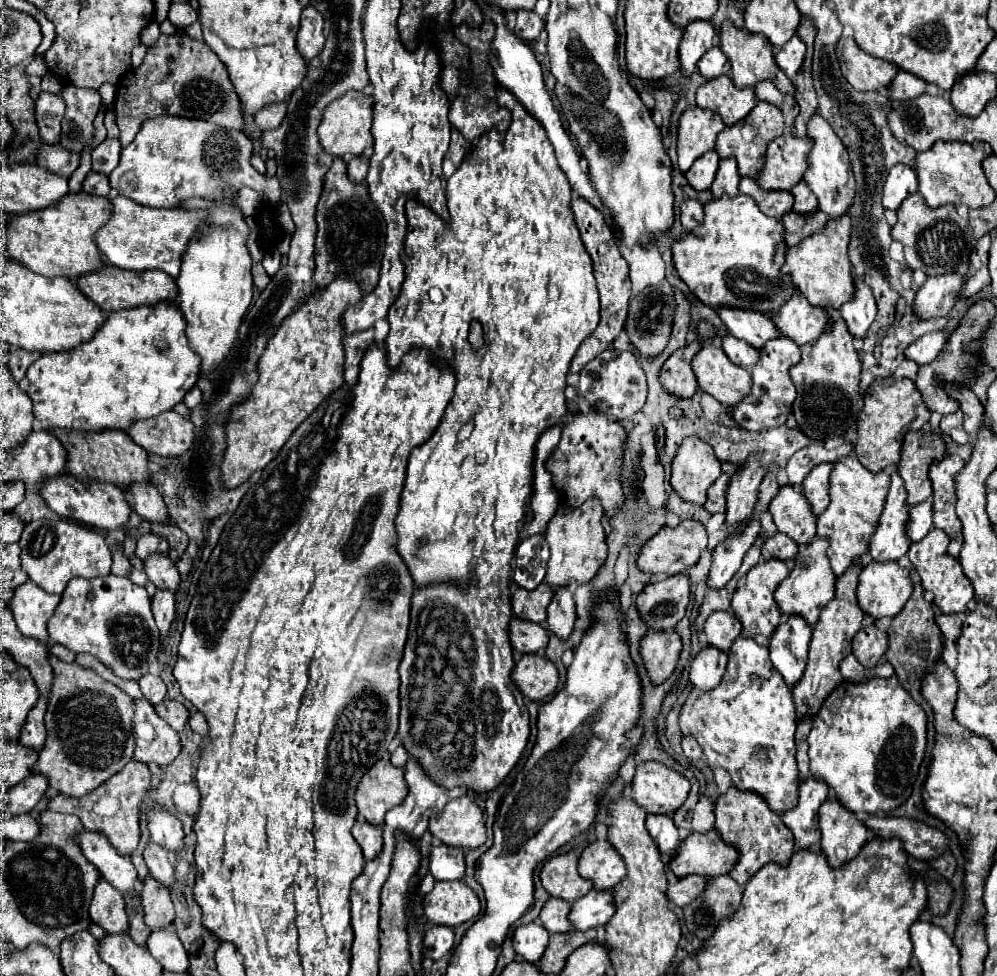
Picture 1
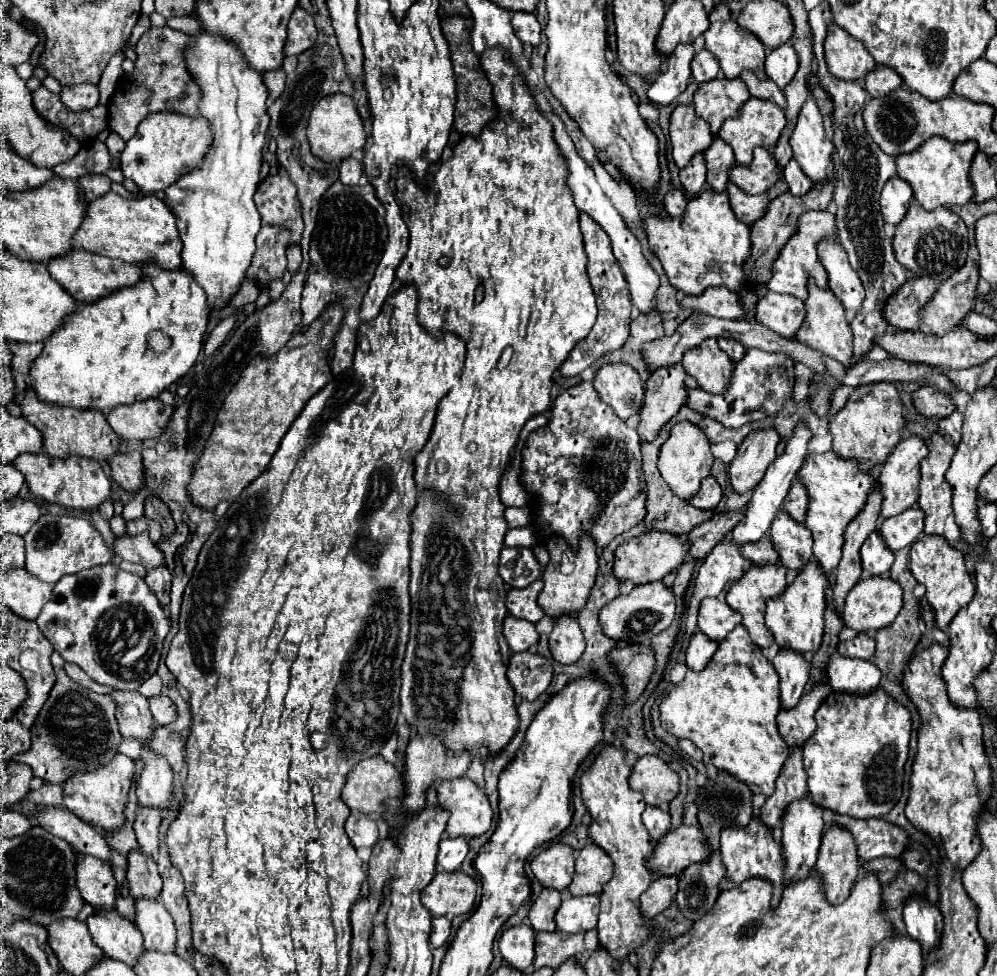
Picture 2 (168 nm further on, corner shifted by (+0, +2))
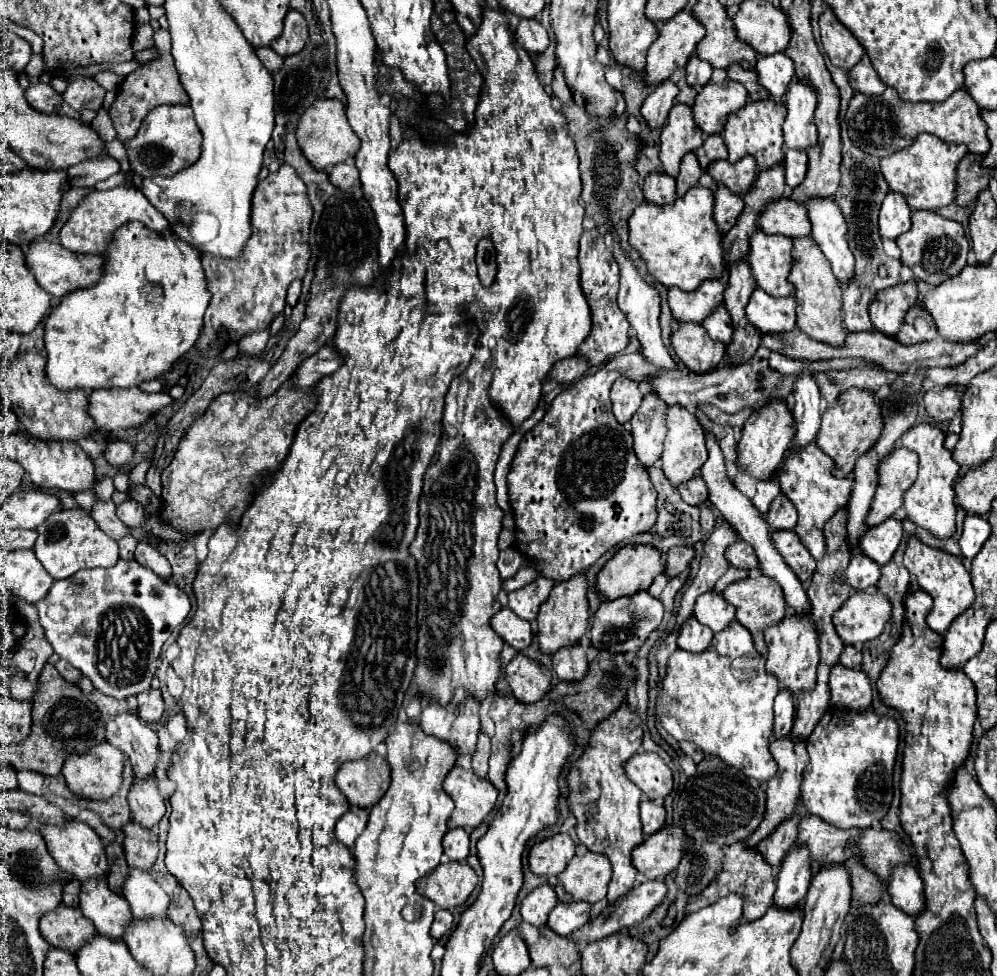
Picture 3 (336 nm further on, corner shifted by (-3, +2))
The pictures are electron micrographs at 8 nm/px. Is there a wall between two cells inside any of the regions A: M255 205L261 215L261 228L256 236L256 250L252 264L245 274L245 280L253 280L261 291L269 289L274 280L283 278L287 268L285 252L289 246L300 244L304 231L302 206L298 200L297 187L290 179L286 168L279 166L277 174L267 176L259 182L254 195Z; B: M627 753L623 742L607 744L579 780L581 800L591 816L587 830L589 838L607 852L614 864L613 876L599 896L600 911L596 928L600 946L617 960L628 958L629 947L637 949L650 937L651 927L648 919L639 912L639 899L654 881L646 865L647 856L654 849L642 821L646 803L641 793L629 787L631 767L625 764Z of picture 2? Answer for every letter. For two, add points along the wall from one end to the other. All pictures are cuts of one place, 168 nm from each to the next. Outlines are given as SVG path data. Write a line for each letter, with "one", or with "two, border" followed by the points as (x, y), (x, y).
A: one
B: one

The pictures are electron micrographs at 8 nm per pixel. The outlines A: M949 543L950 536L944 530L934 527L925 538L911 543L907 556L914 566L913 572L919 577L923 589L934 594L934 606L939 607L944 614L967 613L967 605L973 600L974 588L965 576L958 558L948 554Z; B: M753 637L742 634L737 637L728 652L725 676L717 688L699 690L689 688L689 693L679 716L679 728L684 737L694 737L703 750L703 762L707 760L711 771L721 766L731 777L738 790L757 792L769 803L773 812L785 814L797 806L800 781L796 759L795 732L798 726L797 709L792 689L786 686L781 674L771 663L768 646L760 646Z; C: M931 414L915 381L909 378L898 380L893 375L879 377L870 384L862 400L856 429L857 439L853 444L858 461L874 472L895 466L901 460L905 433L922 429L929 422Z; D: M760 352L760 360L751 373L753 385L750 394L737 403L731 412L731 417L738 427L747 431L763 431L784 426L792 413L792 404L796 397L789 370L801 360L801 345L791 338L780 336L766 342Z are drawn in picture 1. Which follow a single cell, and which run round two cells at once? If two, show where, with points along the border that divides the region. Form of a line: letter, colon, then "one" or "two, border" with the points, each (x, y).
A: one
B: one
C: one
D: one

